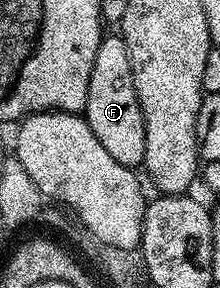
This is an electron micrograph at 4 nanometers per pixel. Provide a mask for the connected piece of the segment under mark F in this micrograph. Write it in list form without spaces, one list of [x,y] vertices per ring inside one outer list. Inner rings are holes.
[[[121,36],[104,37],[93,60],[93,72],[89,72],[89,96],[82,113],[87,119],[93,136],[101,140],[105,152],[117,160],[117,164],[139,168],[145,156],[145,120],[141,104],[137,100],[137,88],[133,84],[133,68],[129,60],[129,48]]]

